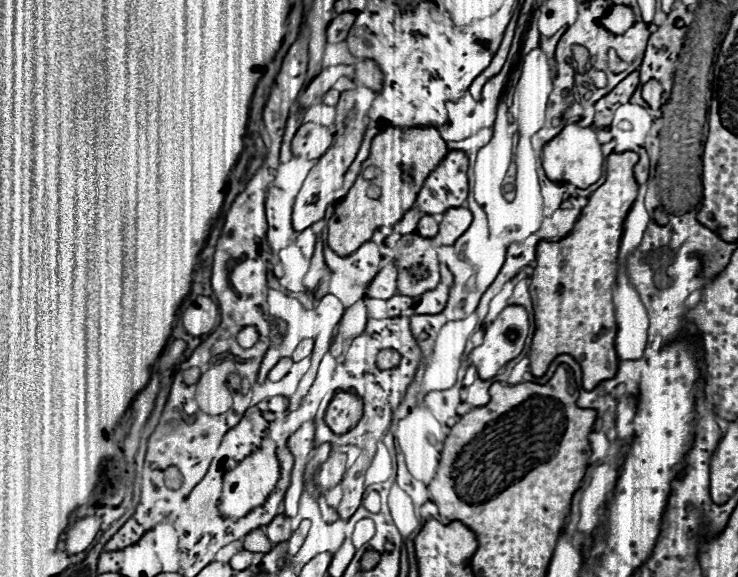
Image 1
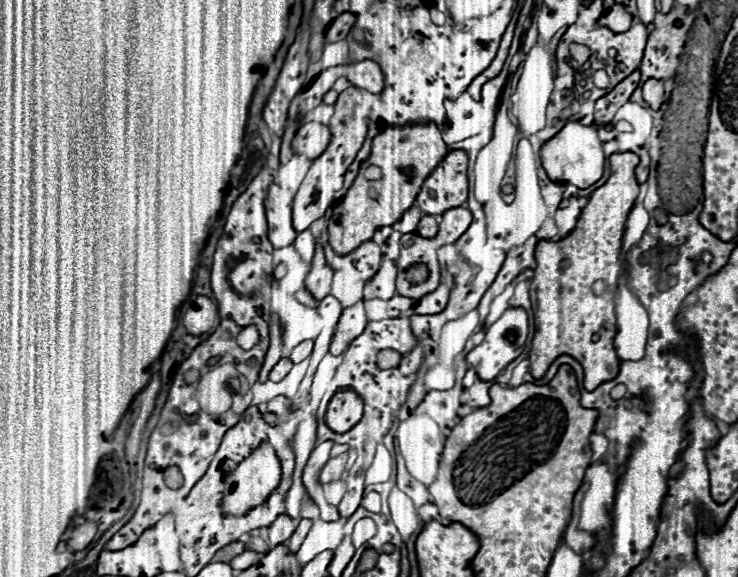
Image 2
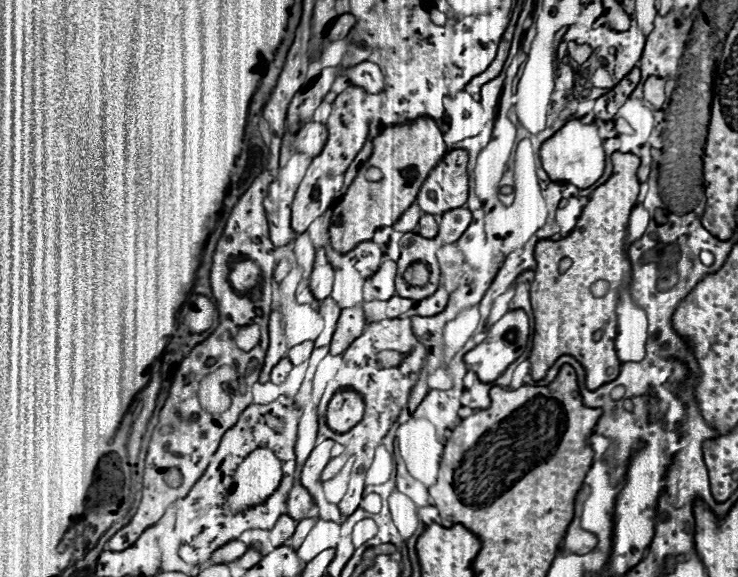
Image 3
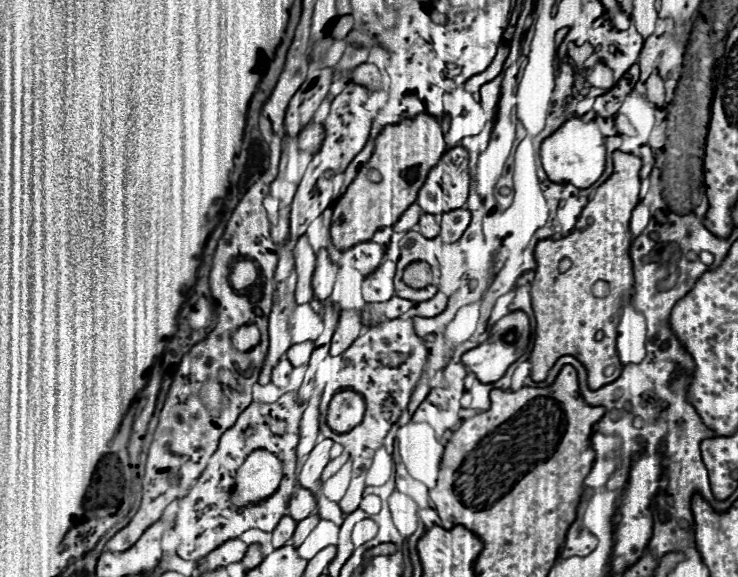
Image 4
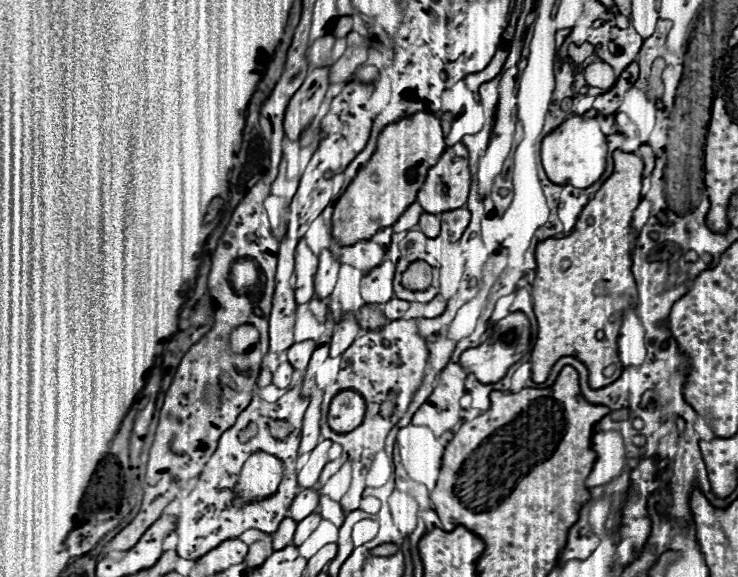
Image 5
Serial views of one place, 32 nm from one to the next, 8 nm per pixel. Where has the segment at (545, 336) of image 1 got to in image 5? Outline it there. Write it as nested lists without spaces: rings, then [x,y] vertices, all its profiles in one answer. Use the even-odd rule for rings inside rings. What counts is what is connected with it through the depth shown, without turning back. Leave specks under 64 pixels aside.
[[[614,152],[614,174],[600,186],[594,198],[584,206],[574,230],[566,238],[548,238],[536,246],[536,280],[532,282],[532,300],[534,300],[534,314],[538,320],[538,338],[532,348],[530,364],[532,364],[532,380],[544,382],[548,378],[550,368],[562,356],[578,358],[590,372],[590,386],[602,388],[612,384],[624,370],[618,358],[618,330],[622,312],[636,306],[636,284],[632,276],[632,248],[636,242],[636,232],[632,232],[632,212],[640,202],[640,188],[642,188],[642,158],[630,152]],[[570,260],[570,268],[562,270],[560,262]],[[596,282],[606,282],[606,296],[596,296],[594,286]]]

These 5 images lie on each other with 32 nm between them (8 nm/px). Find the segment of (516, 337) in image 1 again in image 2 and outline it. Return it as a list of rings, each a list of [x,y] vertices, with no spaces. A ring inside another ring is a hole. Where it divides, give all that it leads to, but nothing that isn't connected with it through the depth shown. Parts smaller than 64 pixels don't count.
[[[508,308],[492,326],[486,328],[486,338],[480,346],[476,346],[472,352],[468,352],[466,362],[470,368],[474,368],[480,376],[480,380],[494,380],[502,368],[506,368],[514,358],[520,356],[524,344],[528,338],[528,314],[524,308]]]

